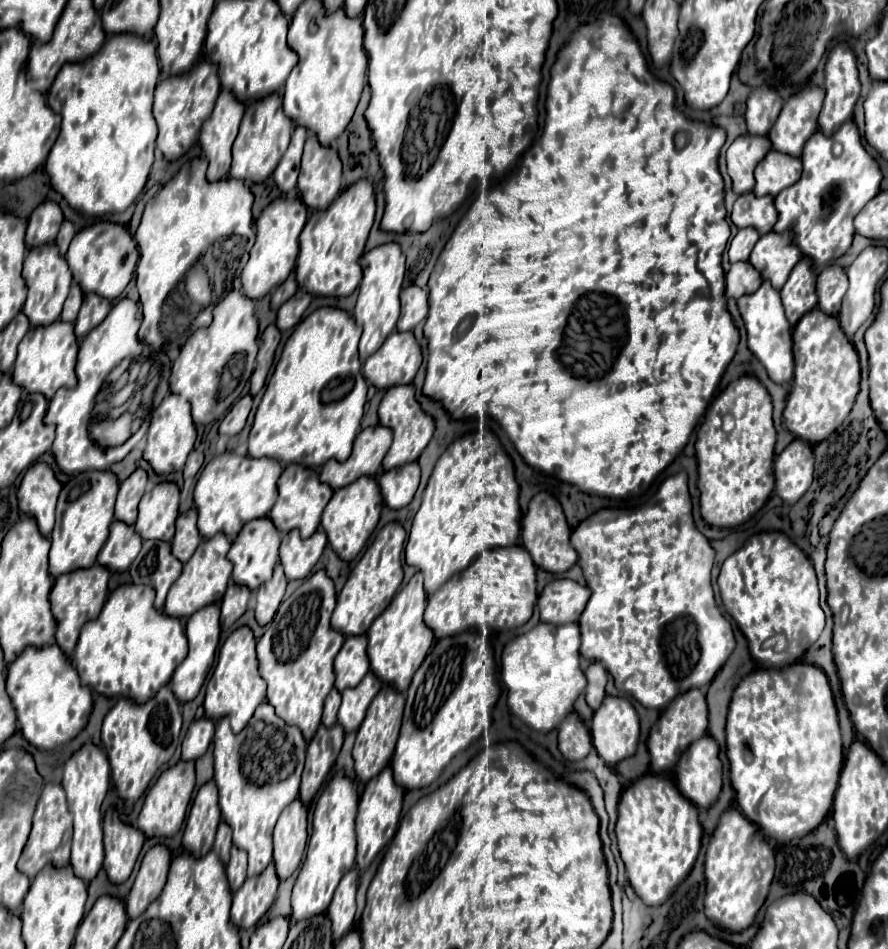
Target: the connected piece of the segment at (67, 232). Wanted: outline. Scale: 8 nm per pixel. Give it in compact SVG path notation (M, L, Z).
M64 220L64 224L60 226L60 232L58 232L58 236L56 236L56 244L58 244L58 248L60 248L62 256L66 254L66 250L68 250L68 244L70 244L70 240L72 240L74 232L76 232L76 230L74 230L72 222L70 222L70 220Z

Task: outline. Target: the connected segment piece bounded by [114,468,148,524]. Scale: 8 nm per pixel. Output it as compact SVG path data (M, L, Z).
M136 468L122 484L118 490L118 498L116 498L116 520L122 520L126 524L134 524L136 522L136 510L138 510L138 502L144 494L146 488L146 472L142 468Z

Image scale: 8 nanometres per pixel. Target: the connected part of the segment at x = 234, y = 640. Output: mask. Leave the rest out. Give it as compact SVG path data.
M248 626L236 628L224 640L224 644L218 652L218 662L212 672L212 678L206 684L206 698L204 698L206 716L212 720L228 716L234 732L240 732L248 724L254 708L266 698L266 684L264 684L260 670L258 670L254 646L256 646L256 638L254 638L252 630Z

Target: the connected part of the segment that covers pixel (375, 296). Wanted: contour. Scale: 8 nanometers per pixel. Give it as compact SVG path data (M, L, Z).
M390 242L390 244L380 244L374 250L366 252L360 258L360 264L364 270L364 278L358 288L354 320L362 328L362 336L358 342L358 354L360 354L360 360L366 360L370 354L374 354L382 346L386 336L396 330L396 320L400 316L398 294L400 294L402 280L406 274L406 258L400 246Z

